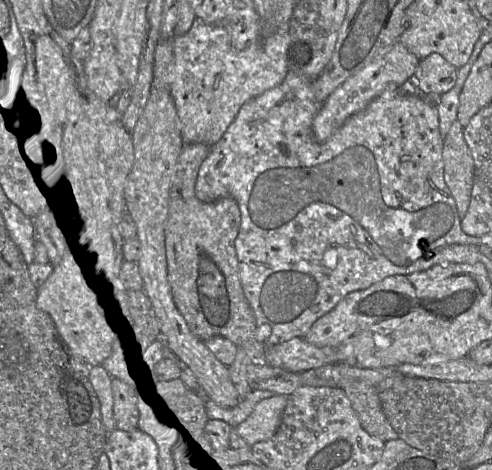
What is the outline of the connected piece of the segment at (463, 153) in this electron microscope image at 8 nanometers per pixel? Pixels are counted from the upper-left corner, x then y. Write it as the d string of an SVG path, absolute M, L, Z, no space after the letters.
M456 120L443 141L444 179L456 202L461 220L466 215L474 183L474 161Z

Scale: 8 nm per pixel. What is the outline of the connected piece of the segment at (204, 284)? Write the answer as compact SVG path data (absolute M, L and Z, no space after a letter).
M193 143L183 146L171 180L169 212L165 226L165 248L168 279L175 304L184 317L190 331L206 342L213 337L224 337L237 346L249 340L256 340L256 319L245 297L235 250L235 239L240 229L240 210L230 197L213 202L202 202L195 196L195 183L201 163L210 152L210 146Z

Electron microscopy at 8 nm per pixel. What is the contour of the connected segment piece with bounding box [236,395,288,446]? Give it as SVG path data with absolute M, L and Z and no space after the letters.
M274 395L261 401L252 415L237 429L237 433L250 446L270 439L278 430L288 396Z

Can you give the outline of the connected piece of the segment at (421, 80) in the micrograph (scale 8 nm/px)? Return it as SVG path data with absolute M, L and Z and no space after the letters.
M432 53L420 60L408 86L402 86L403 92L418 92L420 95L442 95L453 88L457 80L458 69L441 55Z

